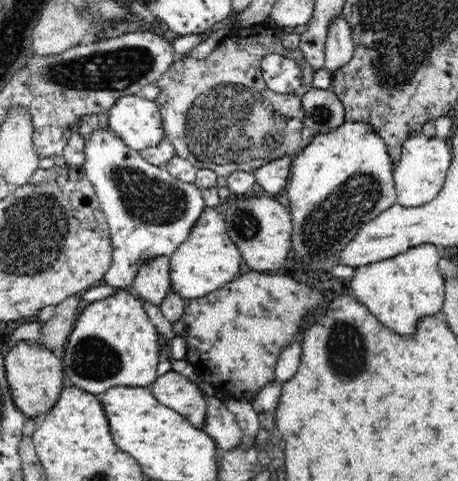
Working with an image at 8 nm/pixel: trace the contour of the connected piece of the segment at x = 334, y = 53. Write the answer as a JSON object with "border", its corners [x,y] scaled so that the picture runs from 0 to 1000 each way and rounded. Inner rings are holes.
{"border":[[[751,29],[734,31],[718,42],[710,87],[707,139],[727,150],[751,137],[773,108],[773,52]]]}

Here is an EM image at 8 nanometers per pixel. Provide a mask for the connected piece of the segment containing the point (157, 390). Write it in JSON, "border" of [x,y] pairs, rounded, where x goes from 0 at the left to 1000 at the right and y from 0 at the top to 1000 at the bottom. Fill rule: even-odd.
{"border":[[[373,769],[347,782],[328,809],[349,838],[406,867],[419,884],[443,890],[452,854],[448,817],[408,782]]]}

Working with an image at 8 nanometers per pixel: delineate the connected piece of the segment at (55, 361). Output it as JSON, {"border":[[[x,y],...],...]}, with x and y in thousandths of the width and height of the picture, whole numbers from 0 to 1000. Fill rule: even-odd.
{"border":[[[61,707],[35,709],[9,740],[9,759],[31,842],[59,867],[87,869],[122,840],[140,798],[142,761],[109,721]]]}

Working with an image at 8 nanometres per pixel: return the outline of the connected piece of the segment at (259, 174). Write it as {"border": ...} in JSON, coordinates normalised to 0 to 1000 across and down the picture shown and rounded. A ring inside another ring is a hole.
{"border":[[[620,324],[561,349],[552,360],[557,380],[576,399],[585,399],[585,407],[611,403],[629,387],[638,331],[640,326]]]}

